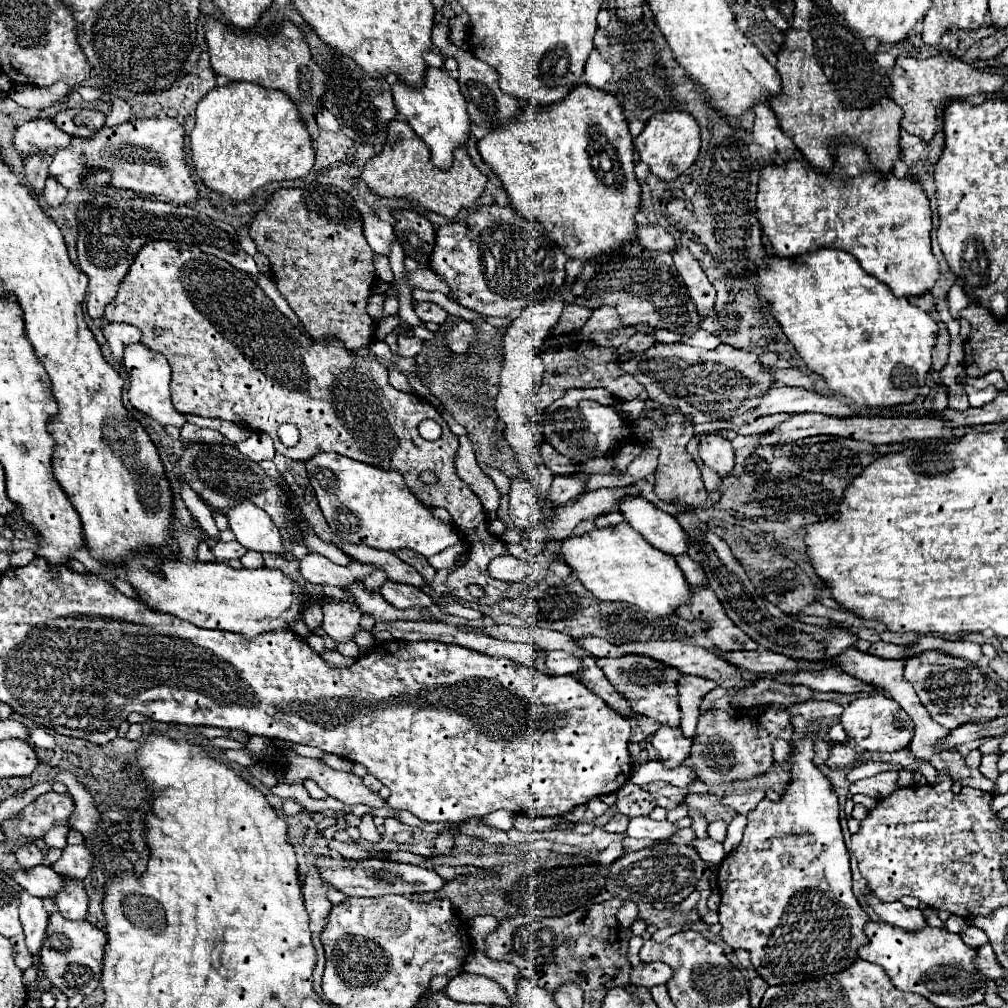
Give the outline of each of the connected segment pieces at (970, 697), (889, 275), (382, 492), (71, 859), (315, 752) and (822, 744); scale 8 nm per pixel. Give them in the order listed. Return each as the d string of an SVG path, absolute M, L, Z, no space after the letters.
M929 650L905 660L905 678L913 684L929 716L947 730L953 730L965 722L987 720L987 708L993 716L993 696L987 698L983 674L965 658L953 658L943 652Z
M839 146L835 154L835 168L829 174L821 174L813 166L801 164L797 160L787 162L787 166L783 168L763 168L755 200L763 234L767 236L775 256L779 258L795 258L819 248L839 248L853 254L863 264L865 272L883 280L897 297L911 298L931 292L931 288L939 280L939 262L931 252L929 200L913 180L899 180L893 174L883 178L881 174L877 174L869 164L867 154L863 154L865 152L861 146Z
M327 452L315 454L315 458L307 460L305 466L329 528L347 542L389 552L407 548L425 558L459 542L455 528L433 518L431 510L409 494L403 476L395 470L381 470L347 456Z
M67 846L59 862L53 864L53 870L61 876L71 876L83 880L95 864L95 856L87 846Z
M281 742L281 744L285 744L285 746L293 746L295 752L301 754L301 756L315 756L315 758L321 758L321 756L325 754L325 752L321 752L319 748L313 748L313 746L301 746L301 744L291 744L291 742Z
M817 740L815 742L815 758L813 758L813 762L819 766L821 762L825 762L827 758L829 758L829 752L831 752L831 748L833 748L833 744L831 742L825 742L825 740Z

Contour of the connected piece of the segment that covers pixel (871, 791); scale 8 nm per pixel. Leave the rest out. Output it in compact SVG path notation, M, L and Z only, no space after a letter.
M889 770L889 772L881 772L873 778L867 780L857 780L851 784L851 794L863 794L875 800L887 798L893 790L899 790L899 774Z

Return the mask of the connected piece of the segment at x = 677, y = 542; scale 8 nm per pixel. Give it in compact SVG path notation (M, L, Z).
M641 496L625 498L621 502L621 514L651 546L671 556L687 554L687 534L675 516L655 508Z

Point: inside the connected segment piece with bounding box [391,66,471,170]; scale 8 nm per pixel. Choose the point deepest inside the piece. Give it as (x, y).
(437, 112)

